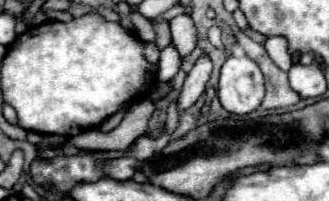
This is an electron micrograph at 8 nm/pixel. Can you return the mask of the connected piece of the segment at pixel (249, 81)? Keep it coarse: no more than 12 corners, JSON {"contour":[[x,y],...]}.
{"contour":[[230,56],[220,72],[220,104],[254,112],[264,76],[248,56]]}

